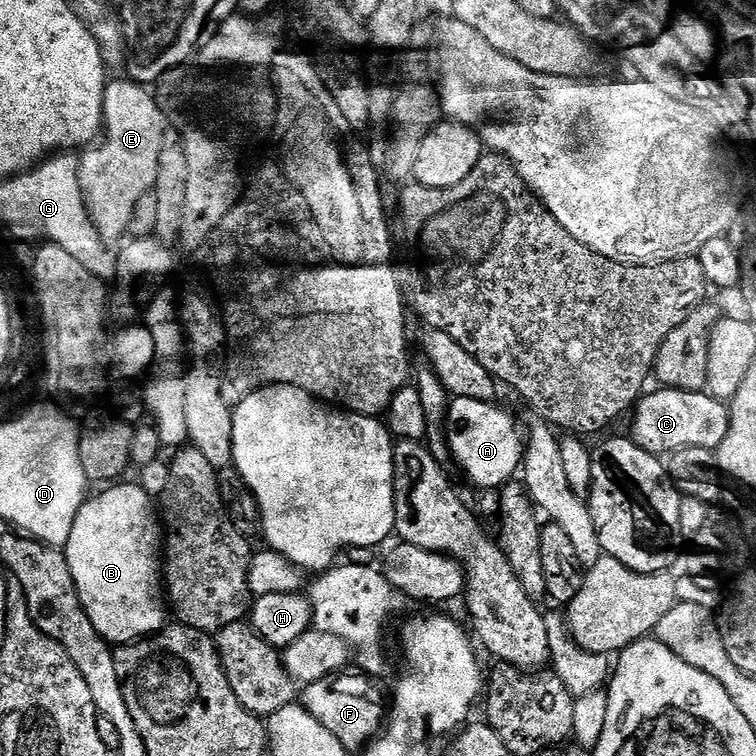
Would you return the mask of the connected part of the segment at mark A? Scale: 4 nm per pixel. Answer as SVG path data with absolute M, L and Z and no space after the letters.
M470 398L451 401L446 417L448 451L451 459L468 475L472 484L480 488L503 489L521 471L525 453L525 437L522 428L508 412L503 412L492 402L478 402Z

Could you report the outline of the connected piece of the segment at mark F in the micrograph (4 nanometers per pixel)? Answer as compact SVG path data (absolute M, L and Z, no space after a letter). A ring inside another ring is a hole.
M333 674L324 680L303 685L298 703L342 744L350 754L359 753L380 735L386 724L386 708L380 705L377 681L370 676Z

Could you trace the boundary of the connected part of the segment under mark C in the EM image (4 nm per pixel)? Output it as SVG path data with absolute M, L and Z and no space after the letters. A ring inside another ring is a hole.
M663 386L655 390L657 392L641 395L631 413L630 436L638 446L642 446L642 450L664 458L683 448L715 450L722 446L722 440L730 430L730 408L725 401L715 400L707 391L691 392Z

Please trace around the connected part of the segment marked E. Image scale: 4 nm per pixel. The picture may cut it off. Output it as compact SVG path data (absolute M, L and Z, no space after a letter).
M127 78L109 79L104 88L102 139L79 157L78 182L81 186L82 198L88 206L89 218L92 219L98 234L105 242L125 239L128 236L130 217L134 215L134 205L138 202L138 198L142 198L142 194L151 192L154 182L158 178L158 157L162 154L162 138L166 131L166 125L164 125L166 113L159 99L153 93L151 96L148 92L151 91L145 85L135 84Z

